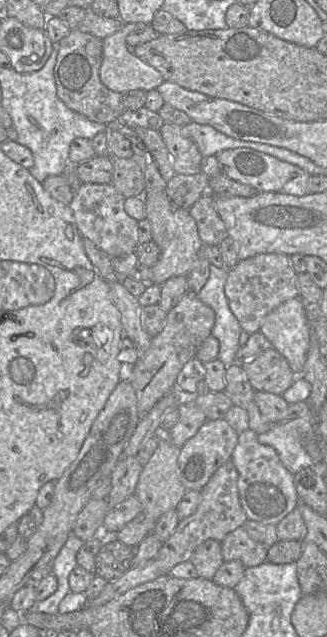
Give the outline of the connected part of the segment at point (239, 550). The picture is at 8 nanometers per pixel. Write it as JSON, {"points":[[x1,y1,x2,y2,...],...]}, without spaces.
{"points":[[238,528,221,541,224,562,240,561,246,568,256,567,267,560,269,547,252,540,246,531]]}

